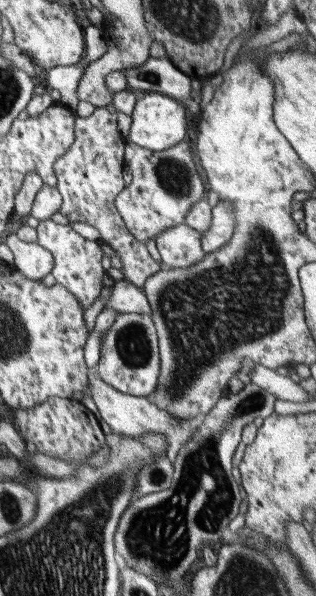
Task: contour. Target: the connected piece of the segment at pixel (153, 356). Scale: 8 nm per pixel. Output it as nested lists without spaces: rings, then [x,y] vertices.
[[[137,312],[119,313],[114,324],[101,338],[101,357],[96,366],[96,372],[102,381],[120,392],[136,397],[153,394],[160,377],[158,333],[150,322],[150,315],[146,318]]]

